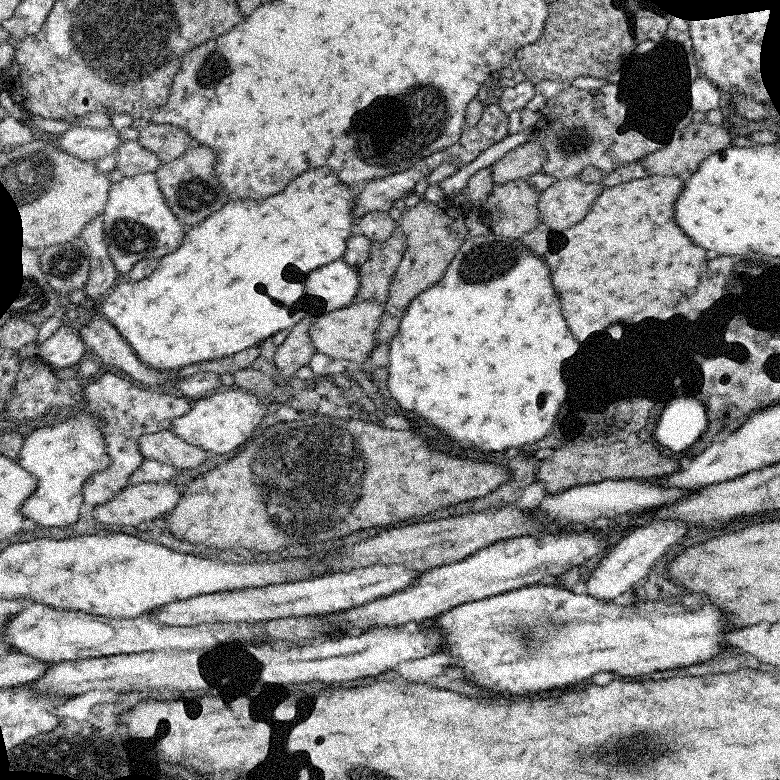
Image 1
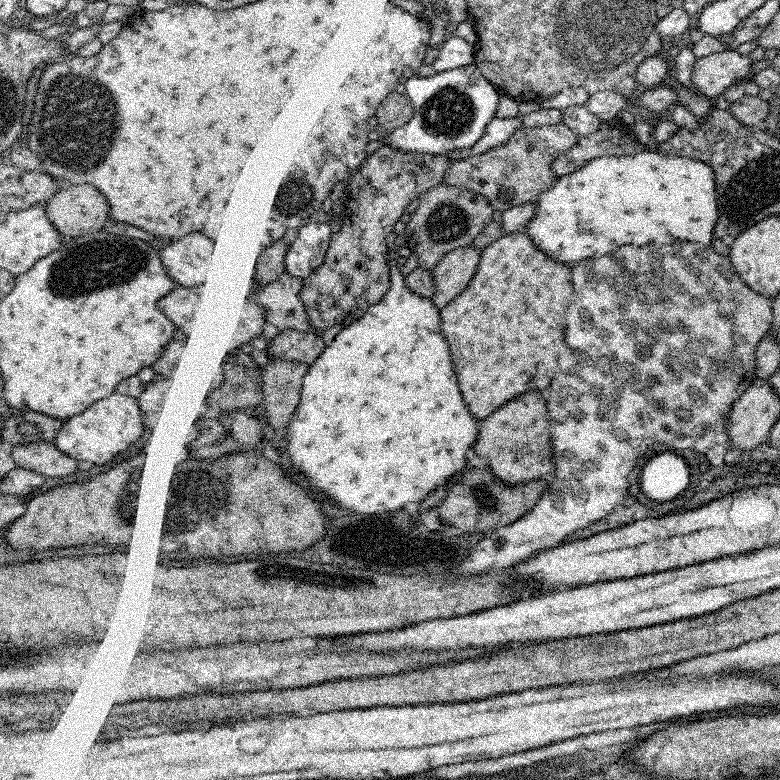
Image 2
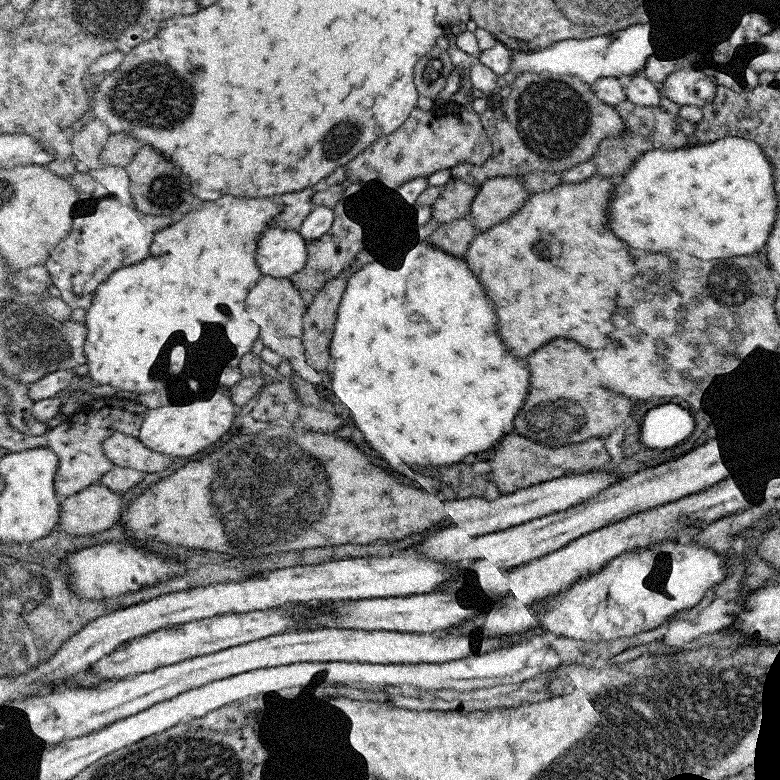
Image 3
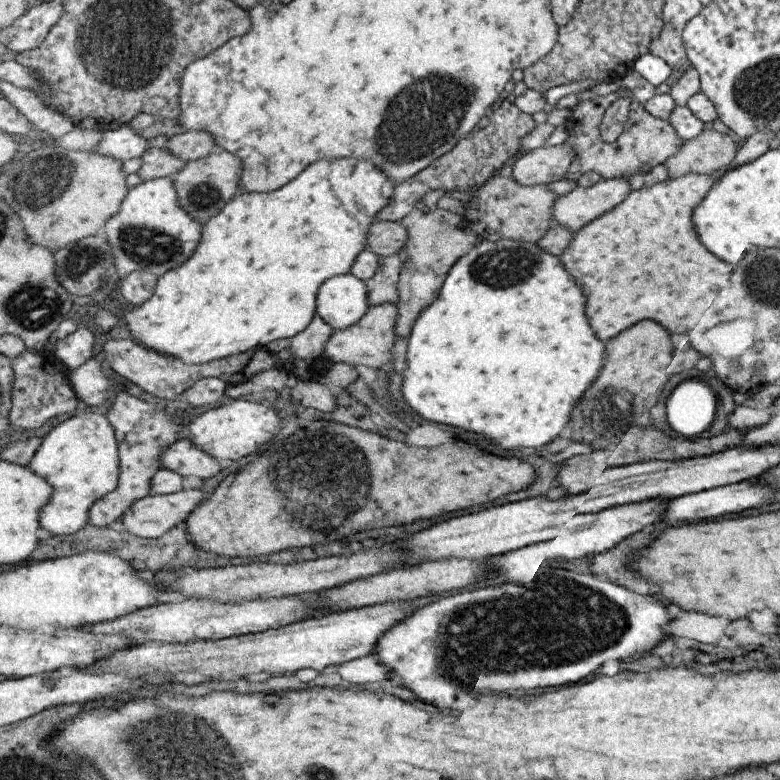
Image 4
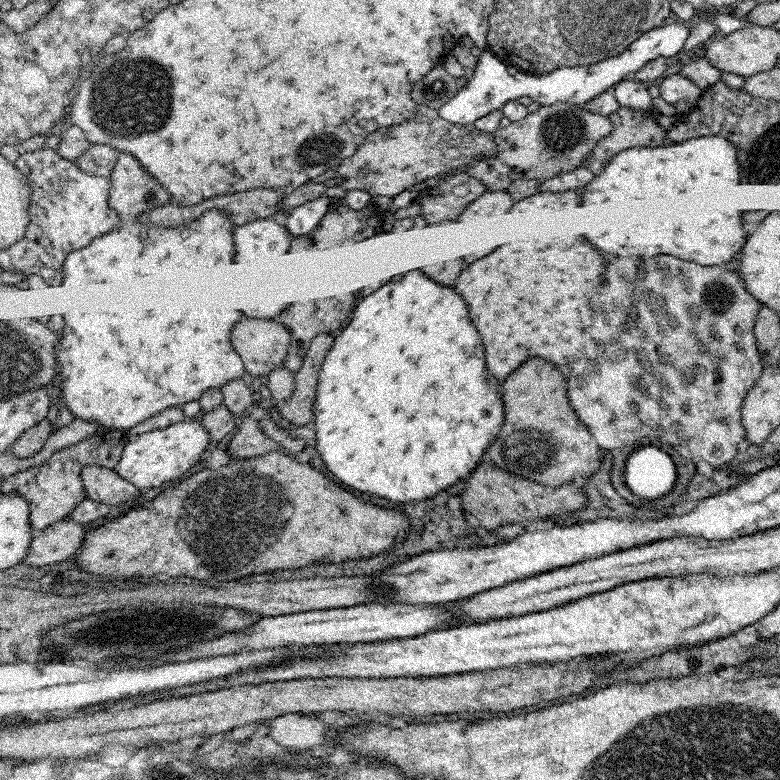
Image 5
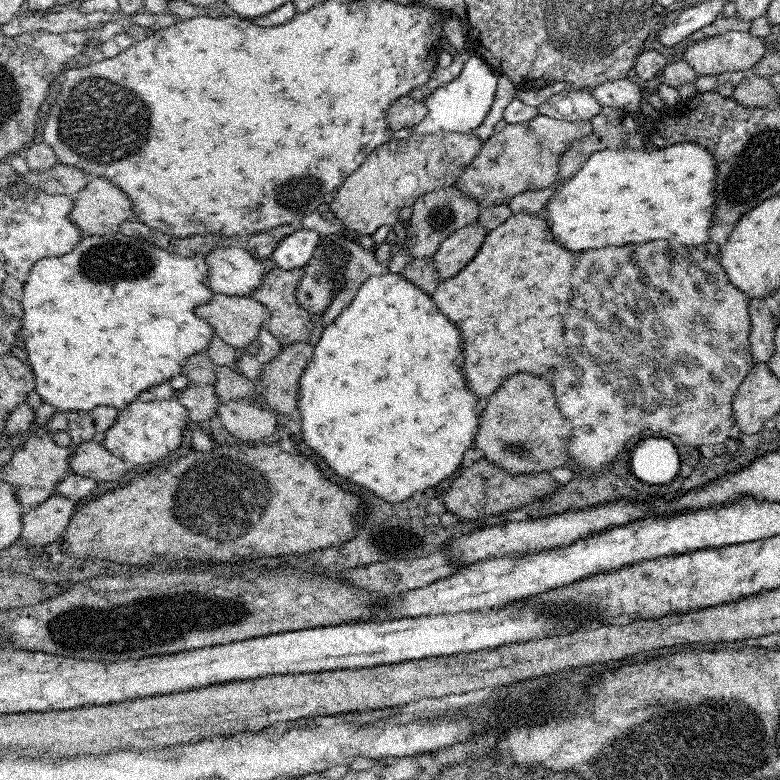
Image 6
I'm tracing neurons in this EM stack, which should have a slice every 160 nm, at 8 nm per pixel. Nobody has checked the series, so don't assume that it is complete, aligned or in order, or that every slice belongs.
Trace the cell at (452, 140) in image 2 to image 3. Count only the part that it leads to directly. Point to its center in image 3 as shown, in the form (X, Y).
(616, 55)

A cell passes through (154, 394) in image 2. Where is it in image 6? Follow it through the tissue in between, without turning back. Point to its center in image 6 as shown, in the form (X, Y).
(203, 403)

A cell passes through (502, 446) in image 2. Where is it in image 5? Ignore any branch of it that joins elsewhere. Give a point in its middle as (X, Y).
(543, 440)

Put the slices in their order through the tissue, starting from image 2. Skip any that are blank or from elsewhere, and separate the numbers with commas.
2, 6, 5, 3, 1, 4

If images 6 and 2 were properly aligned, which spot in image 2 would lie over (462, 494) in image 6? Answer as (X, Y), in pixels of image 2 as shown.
(479, 497)

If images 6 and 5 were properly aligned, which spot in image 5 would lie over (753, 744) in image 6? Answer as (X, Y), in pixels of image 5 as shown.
(758, 768)

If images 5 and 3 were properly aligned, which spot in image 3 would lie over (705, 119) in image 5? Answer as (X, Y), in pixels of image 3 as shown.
(711, 121)

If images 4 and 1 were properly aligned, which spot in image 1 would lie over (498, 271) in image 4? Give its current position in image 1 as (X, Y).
(504, 260)

